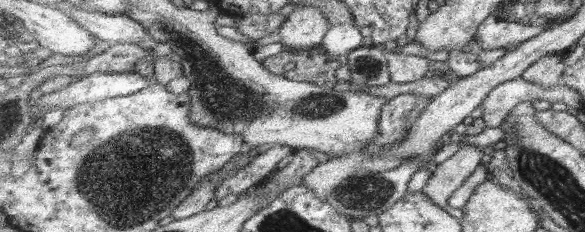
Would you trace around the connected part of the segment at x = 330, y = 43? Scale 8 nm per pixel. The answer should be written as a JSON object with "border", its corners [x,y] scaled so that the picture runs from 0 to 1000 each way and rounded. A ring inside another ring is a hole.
{"border":[[[591,99],[566,108],[549,207],[557,211],[564,246],[598,233],[603,216],[619,203],[617,116],[609,103]]]}

